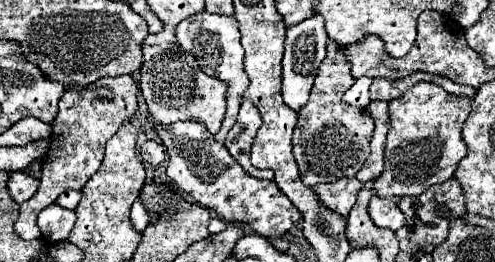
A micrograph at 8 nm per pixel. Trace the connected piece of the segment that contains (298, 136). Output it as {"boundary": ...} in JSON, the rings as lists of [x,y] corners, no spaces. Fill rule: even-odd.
{"boundary":[[[328,41],[328,53],[318,69],[308,103],[298,111],[298,123],[292,135],[292,153],[300,169],[300,179],[308,187],[332,183],[340,177],[354,177],[370,155],[368,141],[374,131],[374,121],[366,109],[342,103],[342,95],[352,83],[354,77],[350,75],[350,63],[346,61],[342,47],[336,41]]]}

